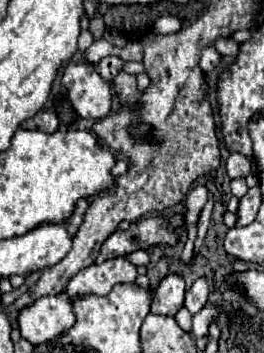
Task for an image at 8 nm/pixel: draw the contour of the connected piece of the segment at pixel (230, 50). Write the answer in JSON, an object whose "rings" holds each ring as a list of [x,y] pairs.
{"rings":[[[219,38],[214,44],[214,47],[222,56],[236,57],[239,52],[239,43],[232,39]]]}

